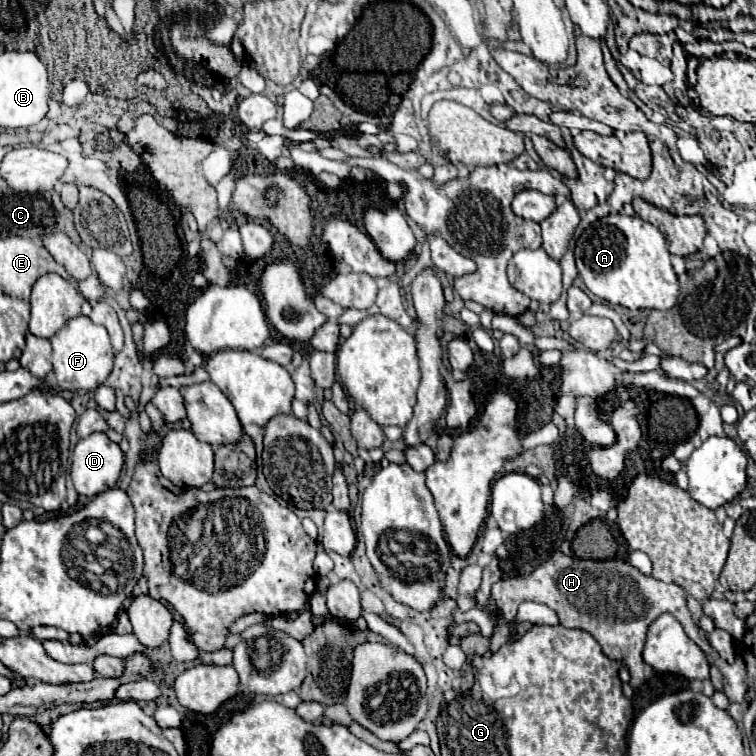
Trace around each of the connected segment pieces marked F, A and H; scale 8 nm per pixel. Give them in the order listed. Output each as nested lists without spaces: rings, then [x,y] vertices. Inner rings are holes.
[[[76,316],[66,322],[50,340],[52,342],[52,366],[56,384],[62,390],[94,390],[96,386],[104,384],[110,376],[114,350],[110,344],[110,336],[106,334],[104,326],[96,326],[86,316]]]
[[[610,214],[596,220],[576,240],[574,256],[586,288],[610,304],[620,304],[630,310],[668,310],[678,300],[680,284],[670,264],[666,238],[658,228],[640,216]]]
[[[556,552],[554,558],[538,566],[530,576],[496,582],[492,586],[492,598],[502,610],[506,622],[516,616],[518,606],[526,600],[550,606],[558,614],[560,624],[564,628],[578,628],[590,632],[600,642],[608,658],[624,660],[626,668],[632,674],[632,688],[642,686],[654,674],[654,668],[642,662],[642,646],[646,642],[646,630],[650,622],[654,622],[664,612],[678,618],[686,634],[704,648],[700,632],[692,622],[686,604],[686,590],[682,590],[682,586],[678,584],[666,584],[654,580],[652,576],[644,576],[638,568],[624,560],[594,562]]]

